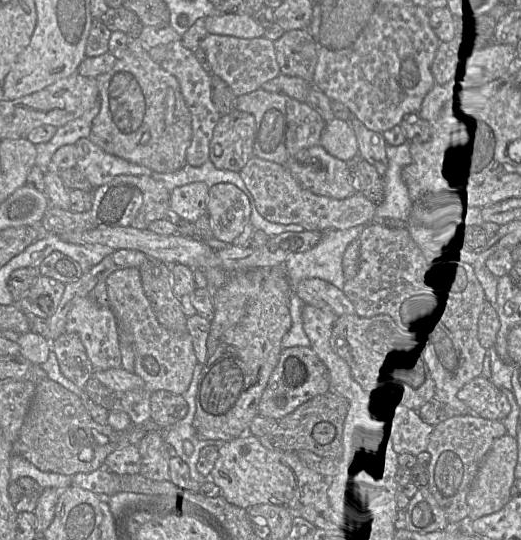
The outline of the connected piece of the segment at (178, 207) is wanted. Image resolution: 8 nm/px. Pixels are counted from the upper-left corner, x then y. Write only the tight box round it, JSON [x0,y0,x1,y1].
[170,182,209,223]

